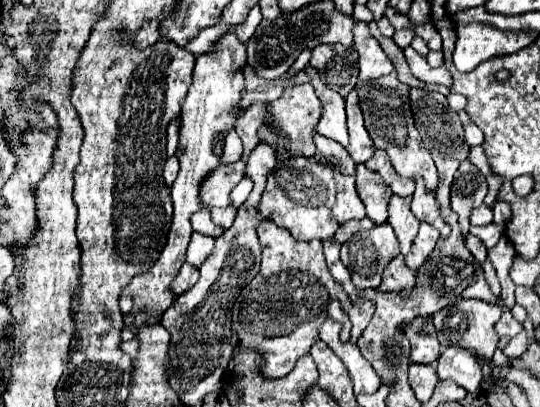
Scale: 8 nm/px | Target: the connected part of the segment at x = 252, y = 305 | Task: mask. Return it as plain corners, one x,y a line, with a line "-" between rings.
269,220
259,224
257,234
263,248
261,270
241,290
235,302
233,330
243,346
255,348
265,356
265,376
281,378
293,370
301,356
309,354
311,346
319,342
319,328
325,322
331,300
339,300
343,312
349,316
353,324
351,342
357,344
371,318
373,306
371,302
351,306
347,294
327,268
321,242
299,242
285,228
279,228

